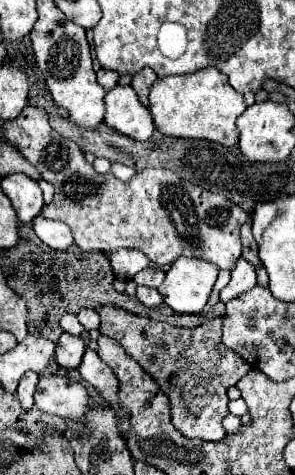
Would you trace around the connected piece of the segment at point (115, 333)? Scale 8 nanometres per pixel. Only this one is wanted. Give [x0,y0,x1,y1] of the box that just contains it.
[96,306,250,440]

